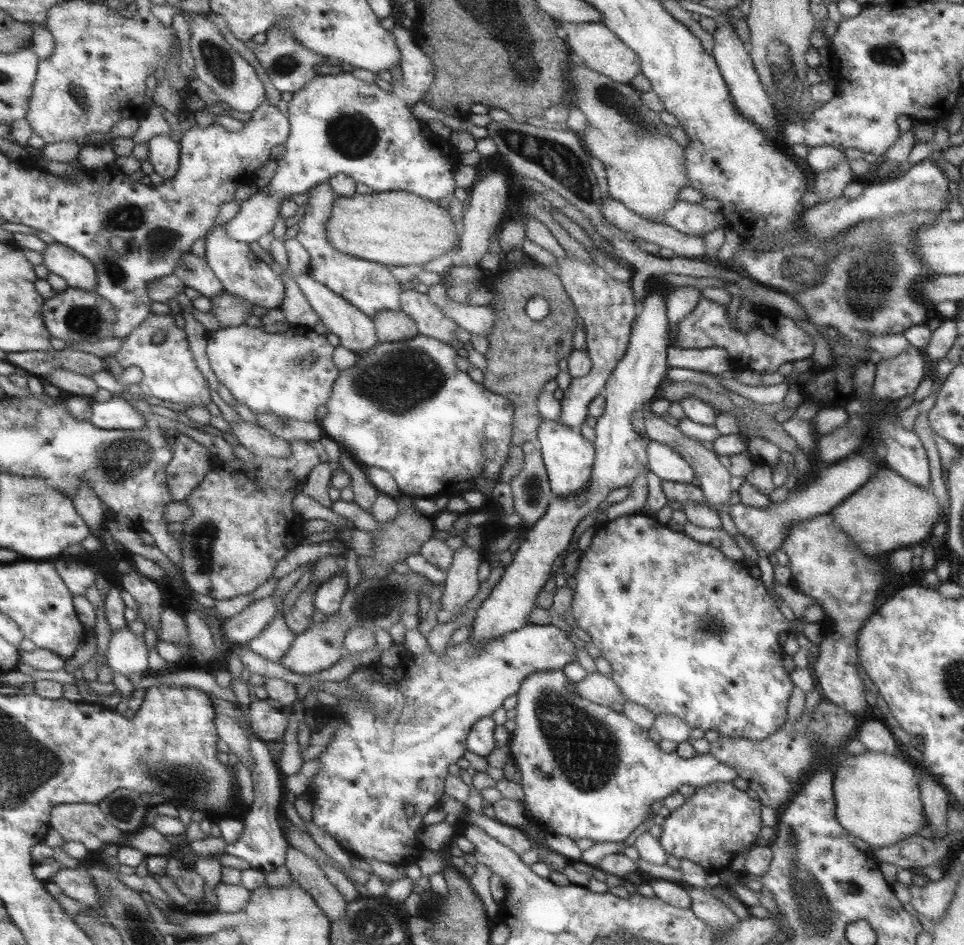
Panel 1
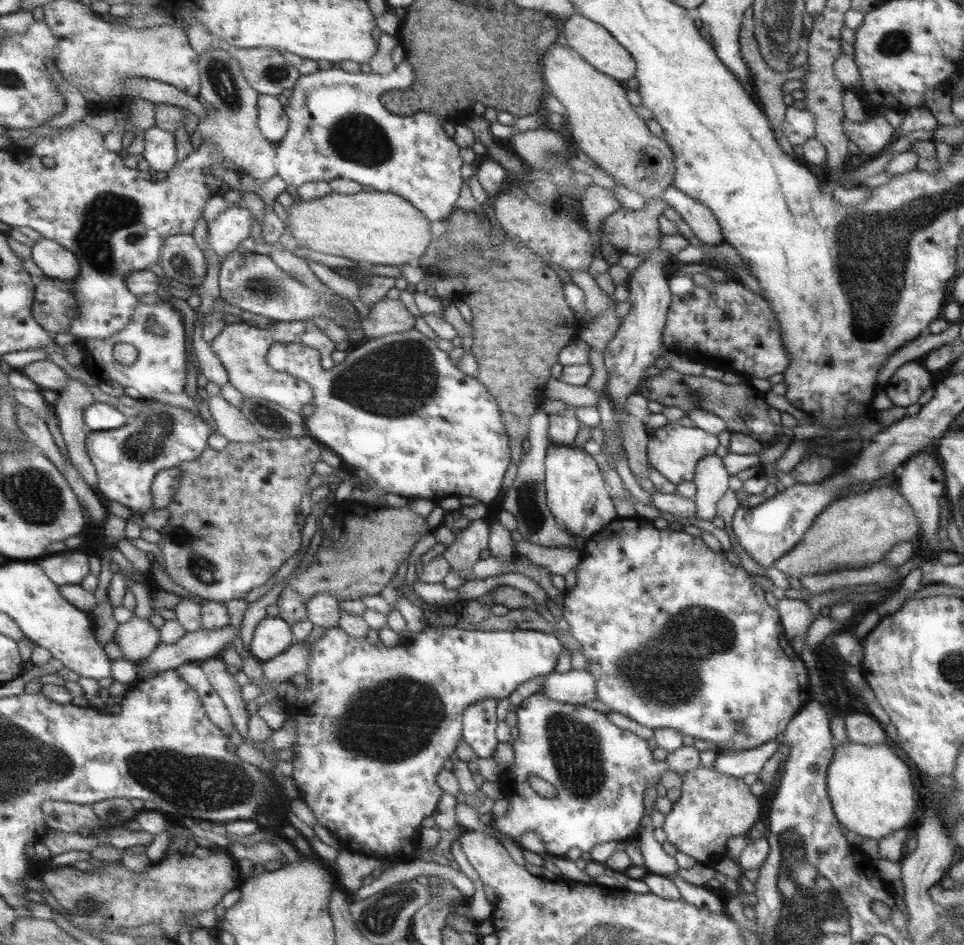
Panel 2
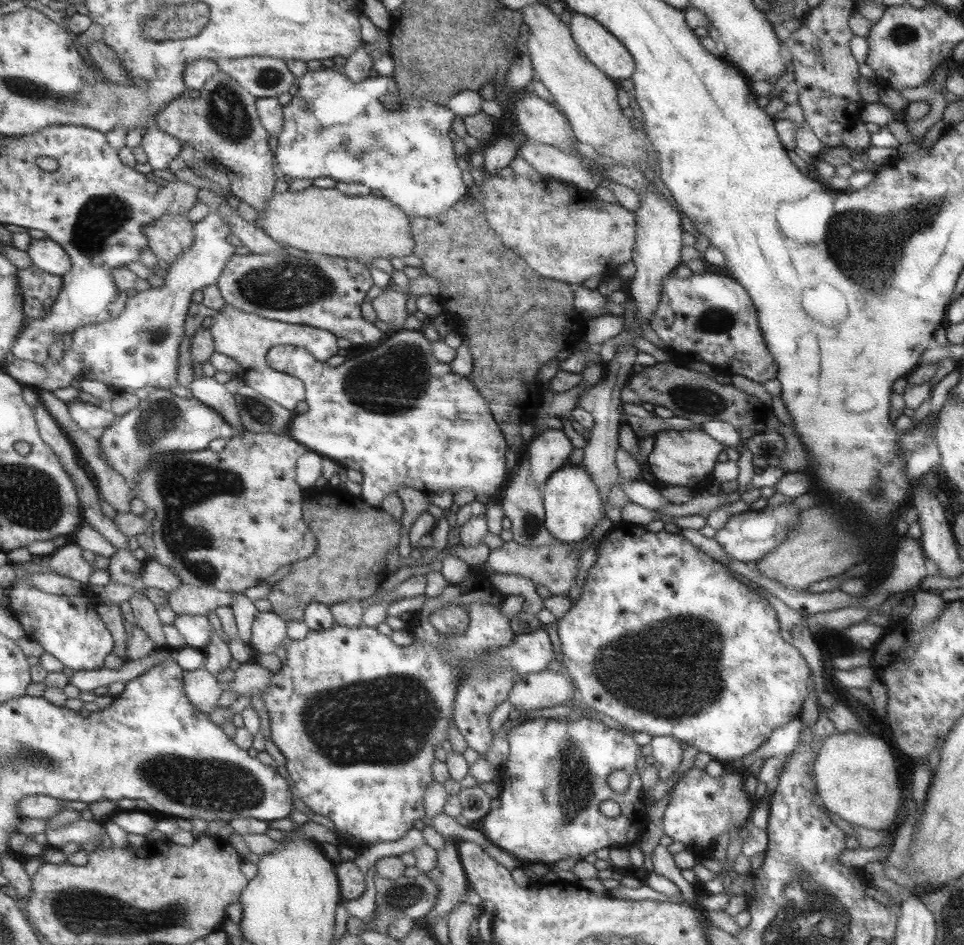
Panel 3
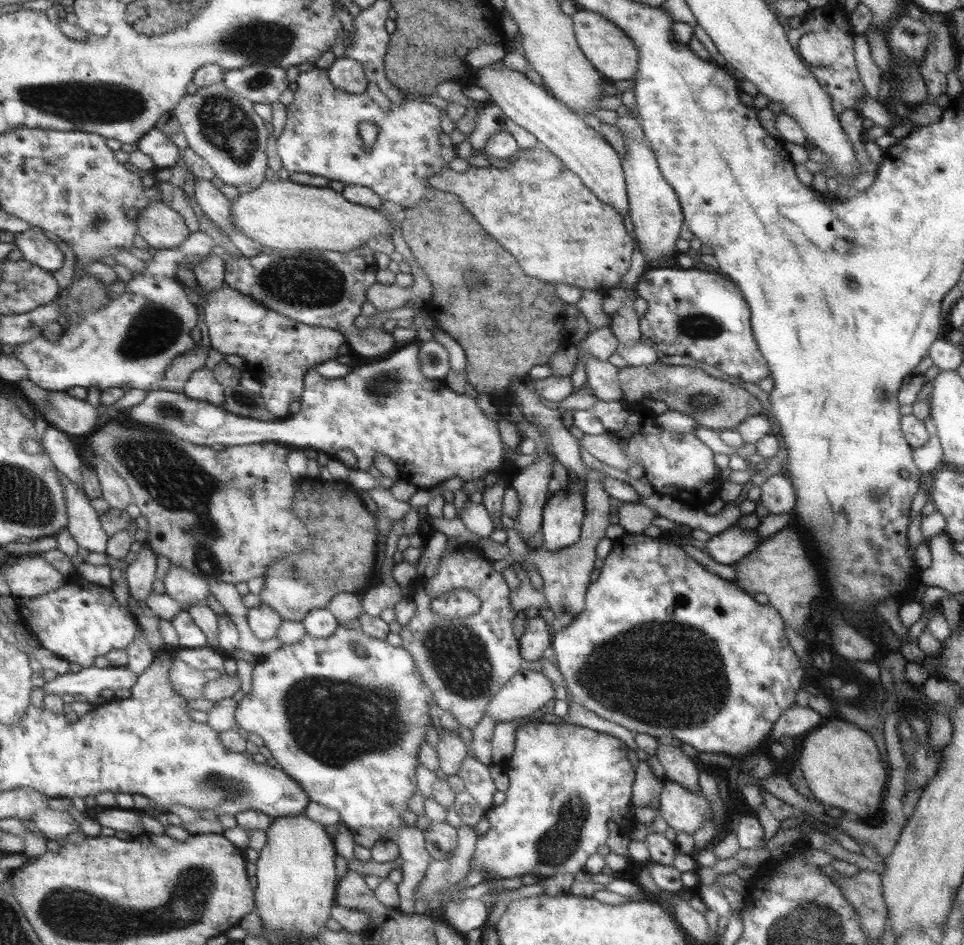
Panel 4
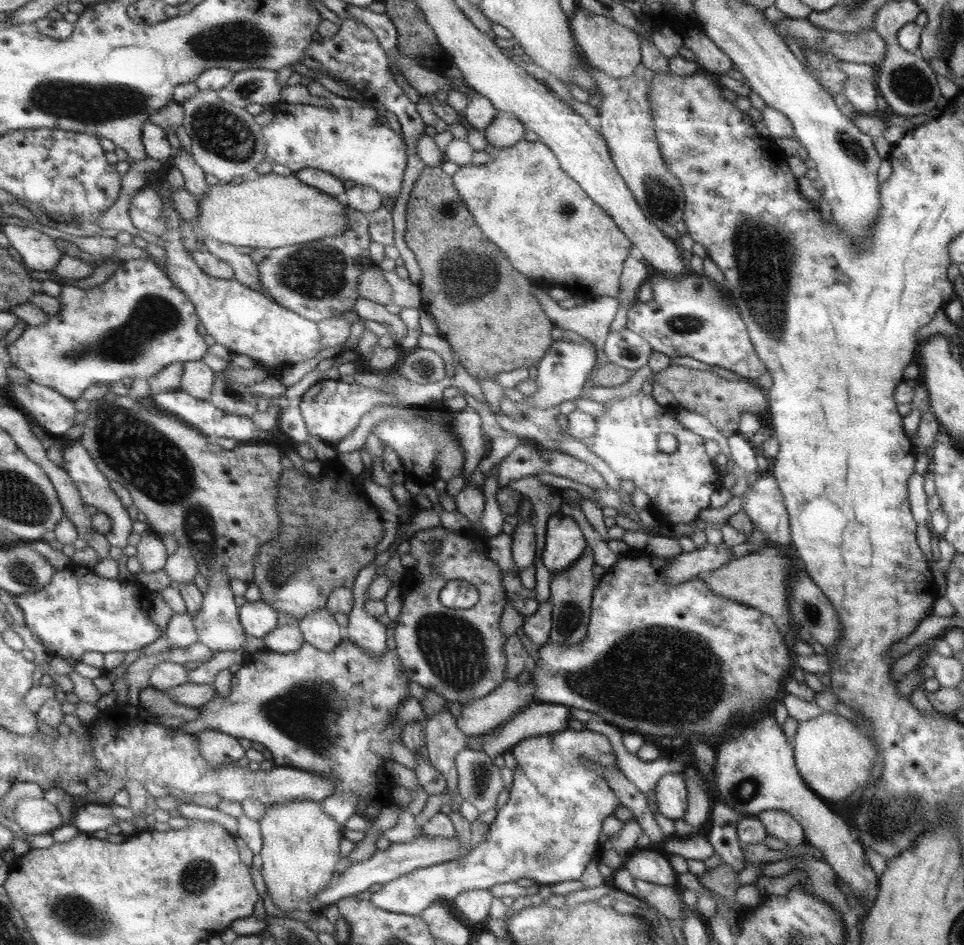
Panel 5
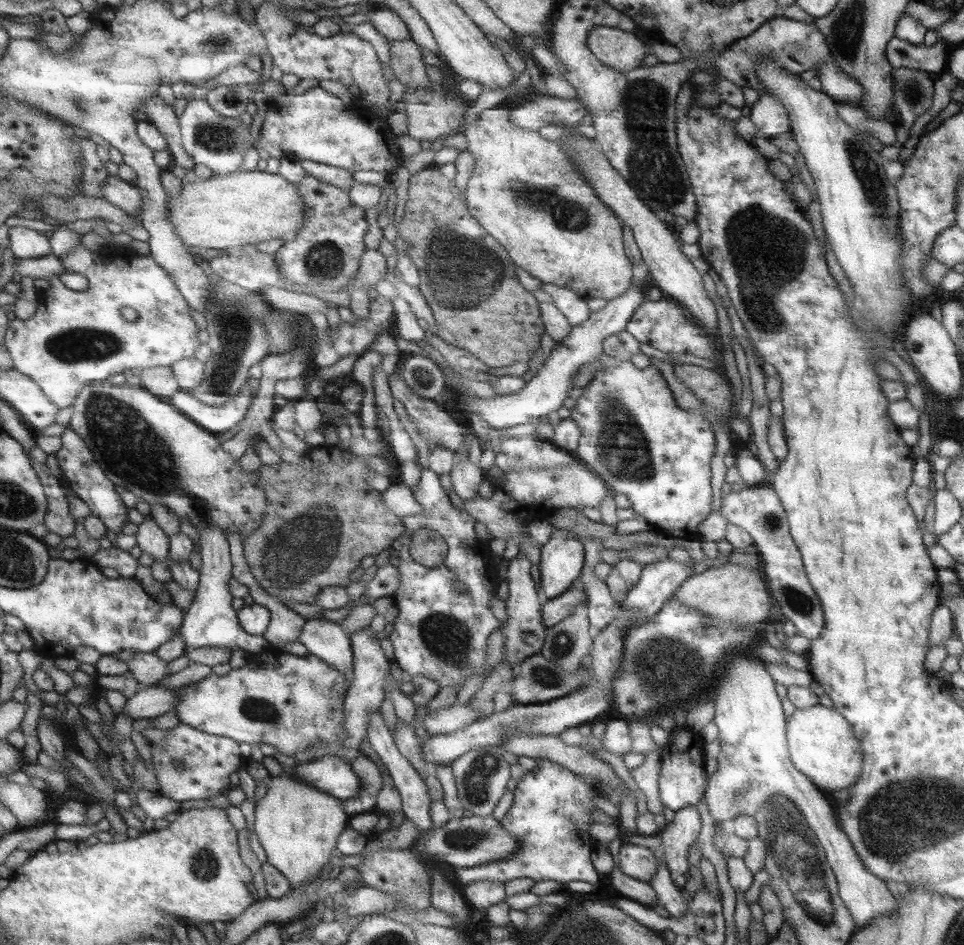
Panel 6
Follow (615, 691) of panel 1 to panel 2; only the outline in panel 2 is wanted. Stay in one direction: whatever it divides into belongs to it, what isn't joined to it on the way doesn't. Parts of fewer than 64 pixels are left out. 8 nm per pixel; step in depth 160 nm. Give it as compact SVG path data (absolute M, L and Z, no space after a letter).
M585 670L553 671L546 675L545 683L537 691L562 703L583 705L596 699L596 682L594 676Z

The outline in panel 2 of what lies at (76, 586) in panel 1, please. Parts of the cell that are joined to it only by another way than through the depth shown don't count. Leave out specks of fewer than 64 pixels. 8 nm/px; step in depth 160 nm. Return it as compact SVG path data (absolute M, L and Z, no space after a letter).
M81 551L55 553L55 556L39 560L39 566L43 569L46 578L59 587L79 585L89 573L87 556Z

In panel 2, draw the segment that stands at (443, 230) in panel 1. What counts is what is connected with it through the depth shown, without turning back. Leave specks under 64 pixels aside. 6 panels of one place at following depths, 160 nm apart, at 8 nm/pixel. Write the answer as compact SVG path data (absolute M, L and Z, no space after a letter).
M331 192L321 198L293 202L285 211L289 215L287 223L291 236L299 246L367 266L383 264L400 267L410 260L419 261L434 236L434 223L401 196L393 193Z

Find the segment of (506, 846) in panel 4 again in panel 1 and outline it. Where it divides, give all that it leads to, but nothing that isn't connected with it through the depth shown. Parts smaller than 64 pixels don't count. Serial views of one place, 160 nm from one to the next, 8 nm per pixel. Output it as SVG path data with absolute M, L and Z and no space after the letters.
M541 670L541 672L533 672L520 682L517 692L515 692L516 704L515 712L517 712L514 722L515 731L512 733L512 739L507 743L511 758L516 762L521 773L521 786L523 801L521 802L526 810L526 817L531 822L538 824L542 829L551 834L561 834L571 838L573 841L579 838L589 838L595 842L622 842L630 832L641 822L644 822L650 814L650 804L655 800L664 799L677 792L677 788L681 784L690 784L696 788L707 786L712 782L731 782L737 777L737 773L732 766L725 766L709 753L695 754L691 758L681 758L675 751L663 752L659 745L649 739L648 730L643 730L639 726L635 726L631 720L627 720L623 714L619 714L615 710L605 705L600 705L581 695L578 695L574 689L574 682L565 677L562 670Z

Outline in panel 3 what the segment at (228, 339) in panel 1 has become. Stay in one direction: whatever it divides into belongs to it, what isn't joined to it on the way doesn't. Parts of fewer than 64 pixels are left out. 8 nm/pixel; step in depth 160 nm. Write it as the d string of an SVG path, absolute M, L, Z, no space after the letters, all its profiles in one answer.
M225 305L219 311L220 313L212 316L213 323L209 328L212 334L214 351L236 360L239 364L239 377L246 379L244 385L255 390L257 394L276 402L279 406L294 412L297 402L304 400L304 385L298 378L269 368L266 362L268 348L275 345L301 347L310 352L315 360L325 363L327 358L337 354L337 336L328 330L313 328L313 326L289 324L261 318L256 314L249 314L228 305Z

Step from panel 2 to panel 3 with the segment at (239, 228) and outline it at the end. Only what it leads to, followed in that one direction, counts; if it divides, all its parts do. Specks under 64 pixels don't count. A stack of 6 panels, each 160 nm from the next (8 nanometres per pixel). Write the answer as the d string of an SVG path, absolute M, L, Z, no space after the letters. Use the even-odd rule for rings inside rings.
M211 211L208 212L206 216L204 216L200 221L193 223L193 232L194 238L191 247L187 248L185 253L181 254L181 256L177 257L177 260L173 261L172 264L169 264L169 268L166 271L166 276L164 276L164 285L159 286L157 288L149 287L144 291L137 292L133 297L127 297L124 309L121 311L121 314L118 314L115 318L105 320L103 322L98 322L97 324L86 324L85 326L81 326L76 328L71 333L71 345L65 349L63 352L63 356L59 361L51 361L48 359L45 362L42 362L42 365L46 370L46 379L45 381L41 381L39 386L35 387L35 389L46 389L47 391L53 391L60 388L66 388L69 386L71 380L76 378L76 380L89 380L89 381L98 381L105 384L108 388L113 389L114 391L123 391L125 389L132 389L133 391L138 390L139 388L147 388L147 389L169 389L176 384L177 378L177 347L179 346L179 342L183 340L183 320L185 320L185 316L187 316L187 308L189 308L190 303L190 295L193 294L194 290L202 290L204 286L209 286L216 282L221 274L221 271L225 268L225 263L227 260L234 254L234 247L231 244L228 244L227 237L230 234L230 226L226 223L226 220L217 212ZM127 348L133 348L132 354L125 353Z

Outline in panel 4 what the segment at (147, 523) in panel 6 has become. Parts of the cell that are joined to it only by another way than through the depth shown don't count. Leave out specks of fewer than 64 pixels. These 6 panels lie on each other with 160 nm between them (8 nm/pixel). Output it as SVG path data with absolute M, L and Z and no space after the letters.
M145 542L136 553L136 559L127 565L125 582L129 587L130 597L135 601L145 601L152 594L155 579L157 554Z

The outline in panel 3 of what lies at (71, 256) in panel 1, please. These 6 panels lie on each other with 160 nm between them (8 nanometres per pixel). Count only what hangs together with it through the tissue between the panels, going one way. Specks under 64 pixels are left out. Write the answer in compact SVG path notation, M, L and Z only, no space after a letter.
M30 240L27 255L32 265L57 276L63 276L70 269L70 259L67 254L51 240Z

